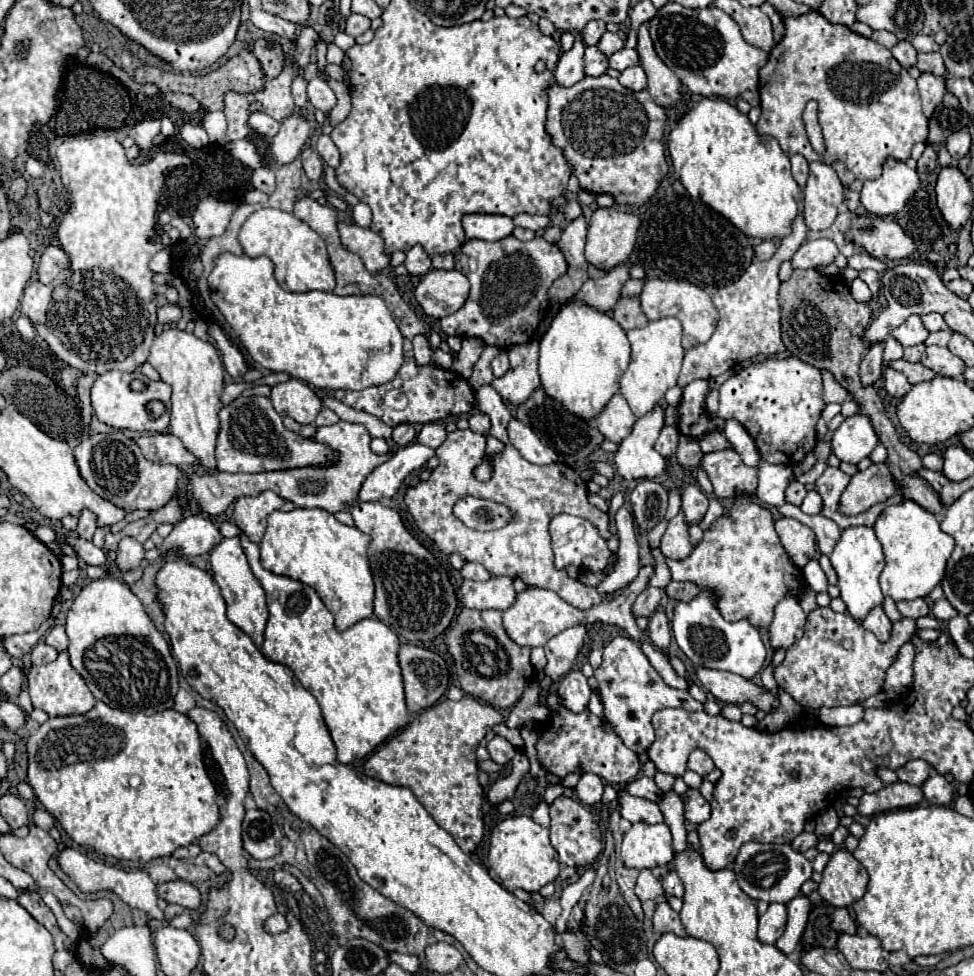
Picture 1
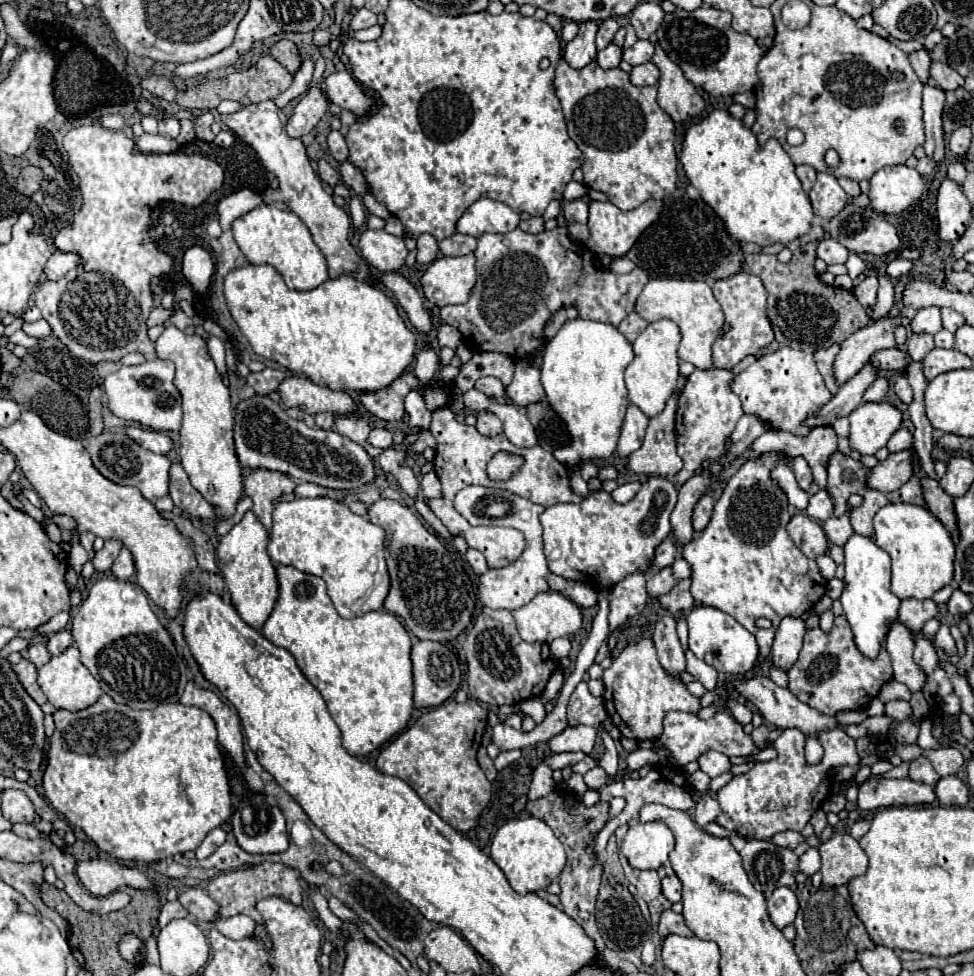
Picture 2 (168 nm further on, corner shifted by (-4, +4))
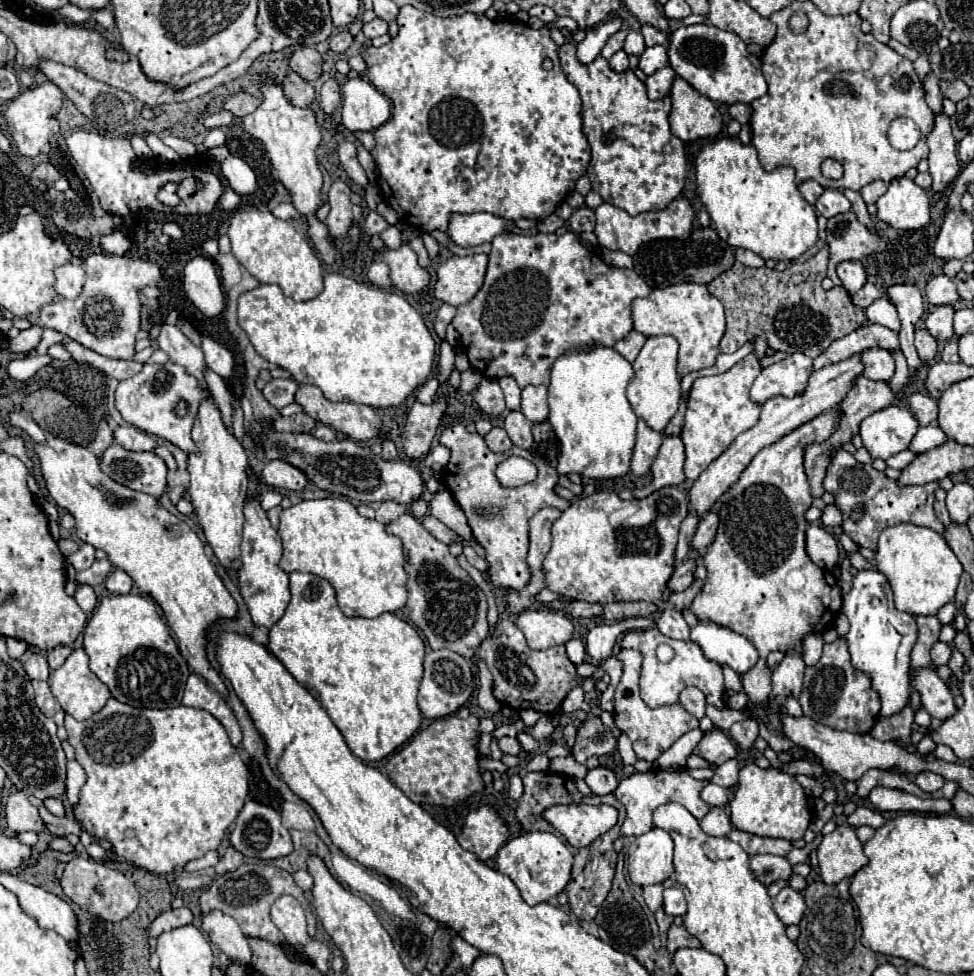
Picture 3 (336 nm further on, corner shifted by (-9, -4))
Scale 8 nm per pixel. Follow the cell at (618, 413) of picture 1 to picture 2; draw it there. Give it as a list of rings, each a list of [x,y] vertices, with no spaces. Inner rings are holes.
[[[630,404],[626,410],[626,416],[624,416],[624,424],[622,424],[620,440],[618,440],[618,448],[616,448],[620,458],[626,458],[634,450],[638,450],[638,446],[642,444],[646,426],[648,426],[648,416],[644,416],[638,406]]]

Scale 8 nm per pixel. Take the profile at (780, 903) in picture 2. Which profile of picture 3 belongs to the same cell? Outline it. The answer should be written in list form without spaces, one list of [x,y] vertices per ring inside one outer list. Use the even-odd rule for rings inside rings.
[[[787,886],[773,900],[773,908],[775,908],[777,916],[781,918],[781,922],[785,926],[791,926],[791,924],[801,922],[803,912],[805,912],[805,900],[803,900],[801,892],[797,892],[791,886]]]

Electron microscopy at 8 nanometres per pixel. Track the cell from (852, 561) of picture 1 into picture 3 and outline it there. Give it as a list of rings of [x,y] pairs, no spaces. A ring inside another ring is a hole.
[[[863,570],[853,578],[853,588],[843,596],[841,612],[849,618],[851,628],[845,636],[851,664],[871,678],[871,688],[881,698],[881,716],[893,716],[909,704],[911,694],[911,648],[917,642],[915,616],[899,612],[893,604],[893,592],[879,570]]]

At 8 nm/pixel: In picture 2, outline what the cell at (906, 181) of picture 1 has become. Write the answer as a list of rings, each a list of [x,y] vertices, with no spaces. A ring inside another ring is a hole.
[[[906,164],[886,166],[870,178],[872,208],[882,214],[900,214],[924,192],[922,176]]]

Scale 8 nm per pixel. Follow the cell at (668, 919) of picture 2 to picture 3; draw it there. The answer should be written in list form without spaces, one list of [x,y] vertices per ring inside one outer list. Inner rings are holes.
[[[671,926],[669,928],[669,936],[667,936],[667,950],[671,952],[671,954],[675,954],[679,948],[701,948],[701,942],[695,938],[695,936],[691,936],[687,930],[685,930],[685,926]]]

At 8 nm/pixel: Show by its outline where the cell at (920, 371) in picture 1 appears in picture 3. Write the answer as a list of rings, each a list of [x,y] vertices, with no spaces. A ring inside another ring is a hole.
[[[865,350],[861,362],[863,376],[869,380],[889,380],[895,374],[895,360],[887,350]]]

